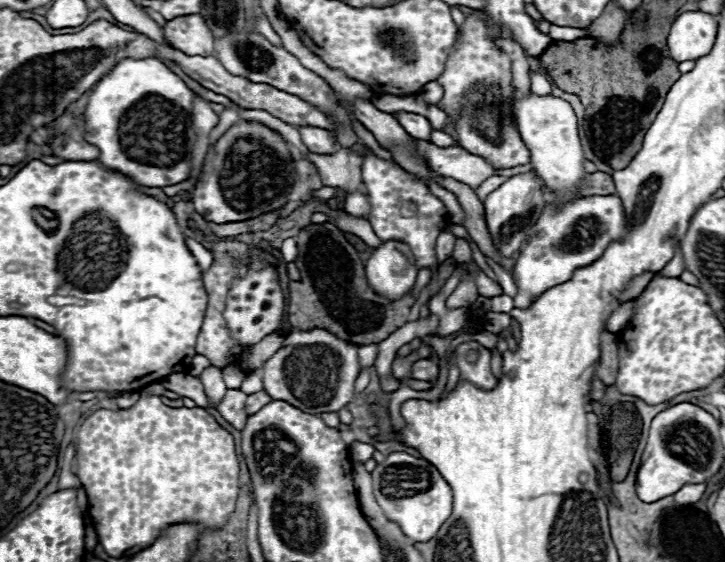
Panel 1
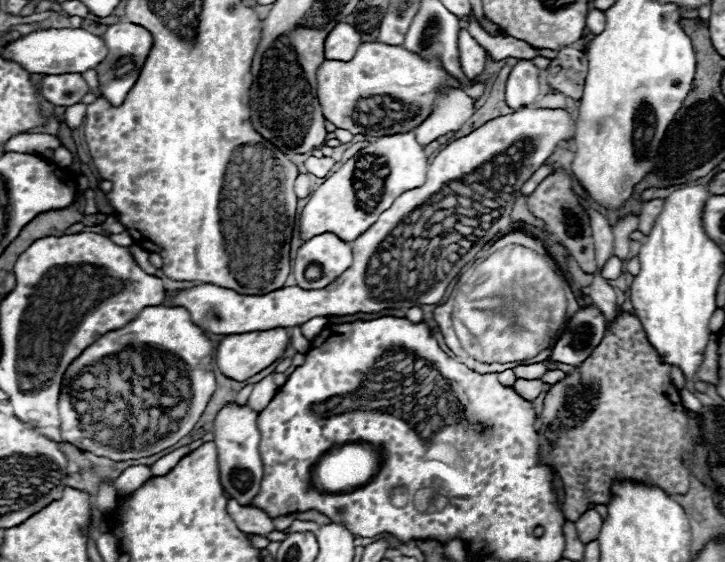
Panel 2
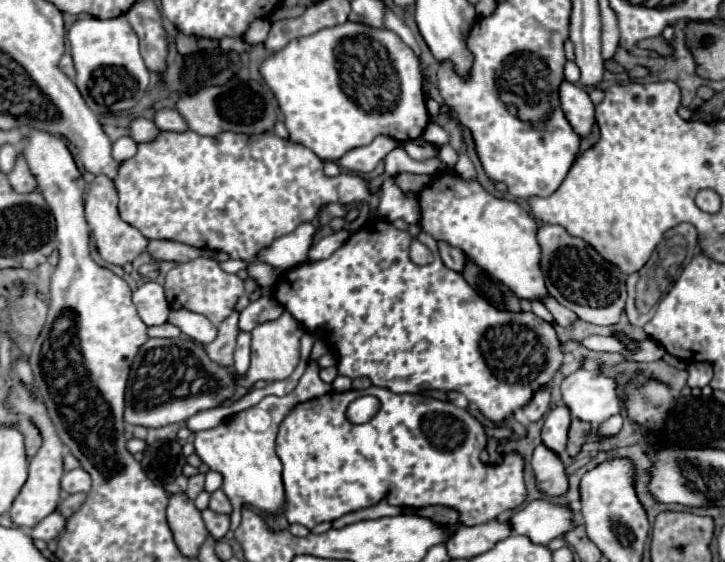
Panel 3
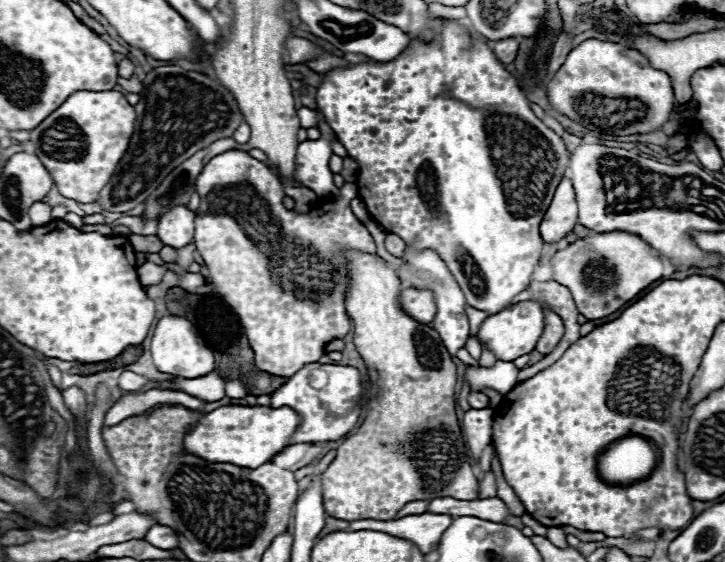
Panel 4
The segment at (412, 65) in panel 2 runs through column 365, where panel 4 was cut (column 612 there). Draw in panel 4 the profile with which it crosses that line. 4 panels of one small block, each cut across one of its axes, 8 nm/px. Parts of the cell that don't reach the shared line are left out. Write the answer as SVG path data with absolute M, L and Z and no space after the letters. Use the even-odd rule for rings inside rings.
M584 40L576 46L560 70L552 76L546 84L546 96L552 110L570 120L582 124L592 132L612 134L612 136L628 136L628 134L648 134L662 128L668 120L672 106L674 106L674 92L670 76L662 70L654 70L648 60L622 44L602 42L602 40ZM584 92L600 92L598 94L584 94ZM608 96L640 96L644 104L648 104L648 120L646 108L640 100L634 98L608 98ZM586 116L586 120L584 120ZM640 122L640 124L634 124ZM628 124L628 128L626 128Z

